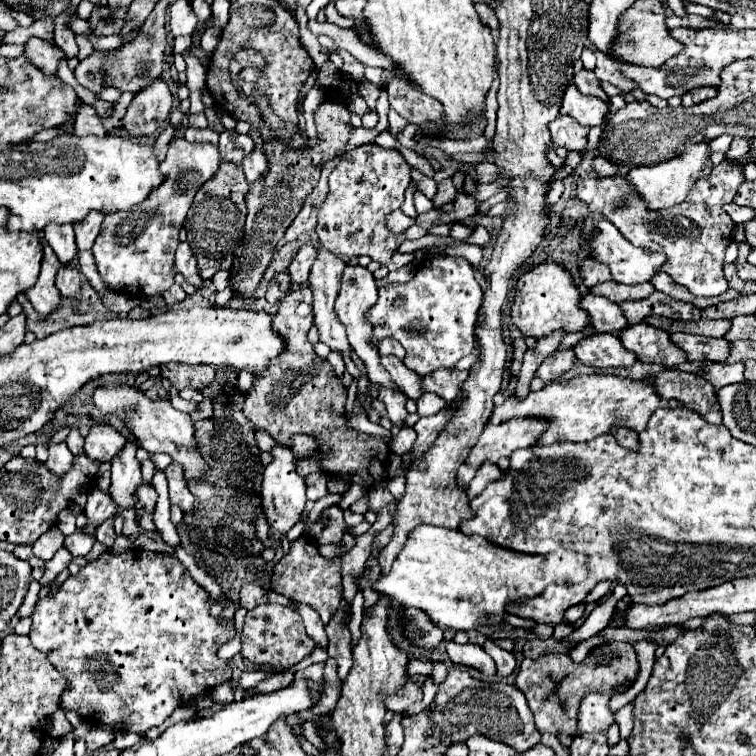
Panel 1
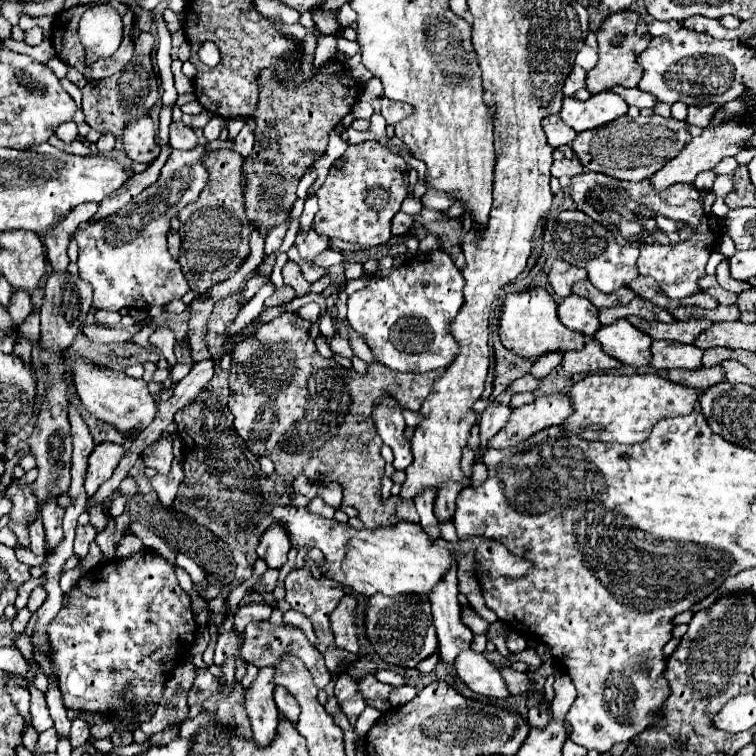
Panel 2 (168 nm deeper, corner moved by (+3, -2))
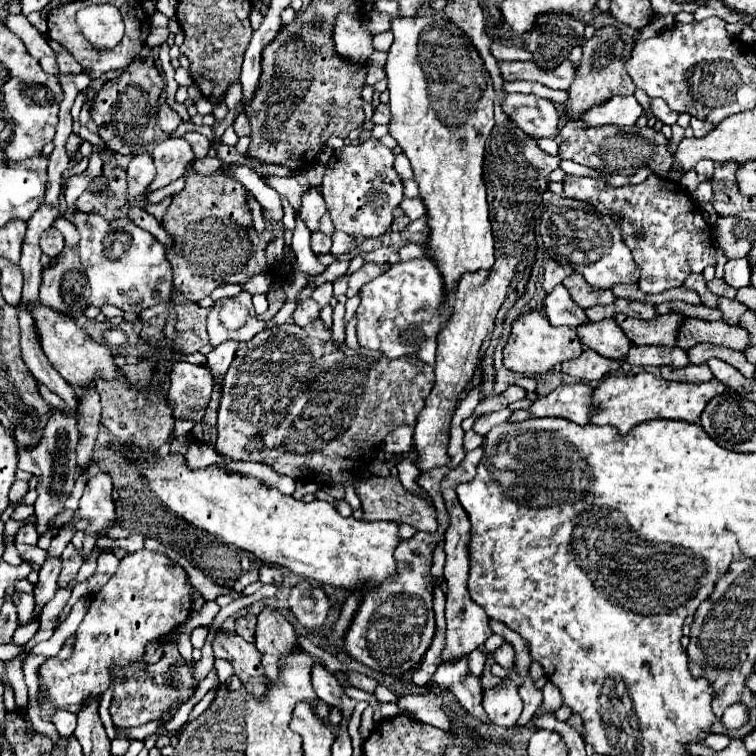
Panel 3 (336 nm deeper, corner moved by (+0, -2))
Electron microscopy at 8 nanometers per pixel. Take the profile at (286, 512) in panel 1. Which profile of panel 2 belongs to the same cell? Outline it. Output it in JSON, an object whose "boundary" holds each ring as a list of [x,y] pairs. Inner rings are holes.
{"boundary":[[[274,522],[272,528],[266,528],[262,534],[264,536],[260,536],[256,548],[258,556],[266,560],[268,568],[282,568],[286,564],[286,554],[290,550],[288,530],[284,530],[282,522]]]}

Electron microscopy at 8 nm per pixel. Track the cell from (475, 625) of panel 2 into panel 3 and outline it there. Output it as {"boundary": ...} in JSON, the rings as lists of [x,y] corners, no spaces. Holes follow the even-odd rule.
{"boundary":[[[475,448],[471,452],[467,452],[467,456],[463,458],[463,462],[451,470],[443,482],[441,482],[441,494],[445,498],[445,506],[447,506],[447,512],[451,516],[451,526],[445,534],[445,556],[447,556],[447,562],[445,562],[445,582],[447,582],[447,604],[445,604],[445,650],[443,650],[443,656],[441,656],[441,662],[443,664],[453,664],[457,660],[461,660],[465,654],[471,654],[475,648],[479,648],[481,644],[485,644],[485,640],[493,634],[491,628],[489,628],[489,616],[483,612],[483,608],[479,608],[471,598],[469,598],[469,592],[467,592],[467,580],[469,580],[469,542],[471,542],[471,528],[469,528],[469,520],[467,520],[467,512],[463,512],[463,506],[459,504],[457,500],[457,494],[455,494],[455,488],[461,484],[461,482],[471,482],[475,478],[475,472],[477,472],[477,464],[481,460],[481,452],[483,448]]]}

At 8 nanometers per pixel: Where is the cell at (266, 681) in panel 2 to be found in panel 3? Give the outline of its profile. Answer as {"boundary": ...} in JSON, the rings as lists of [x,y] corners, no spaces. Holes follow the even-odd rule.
{"boundary":[[[217,628],[211,644],[213,644],[215,658],[229,660],[235,668],[235,674],[241,678],[241,682],[251,684],[251,688],[255,688],[255,694],[263,696],[263,684],[267,682],[267,678],[257,648],[245,642],[241,636],[229,634],[221,628]]]}

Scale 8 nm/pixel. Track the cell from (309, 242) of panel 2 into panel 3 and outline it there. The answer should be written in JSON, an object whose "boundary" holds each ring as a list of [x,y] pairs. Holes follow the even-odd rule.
{"boundary":[[[309,188],[303,194],[303,202],[301,202],[301,218],[305,220],[309,230],[317,230],[319,228],[319,218],[325,214],[325,200],[319,194],[319,190]]]}

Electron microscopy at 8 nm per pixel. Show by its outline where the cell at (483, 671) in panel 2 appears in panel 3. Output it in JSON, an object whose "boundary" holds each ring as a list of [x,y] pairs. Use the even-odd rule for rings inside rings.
{"boundary":[[[507,680],[507,682],[483,692],[483,708],[487,712],[487,718],[493,724],[511,728],[511,726],[515,726],[515,722],[523,710],[523,700],[517,694],[517,686],[511,680]]]}

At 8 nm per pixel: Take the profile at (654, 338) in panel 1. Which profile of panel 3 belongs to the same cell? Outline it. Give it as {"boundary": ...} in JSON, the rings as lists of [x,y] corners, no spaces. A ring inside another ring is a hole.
{"boundary":[[[613,318],[599,322],[585,322],[577,326],[577,336],[587,348],[613,360],[623,360],[627,350],[633,346],[627,340],[627,336],[623,336],[621,328],[615,324]]]}

